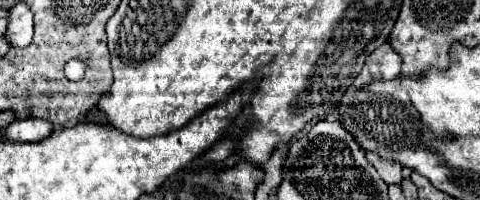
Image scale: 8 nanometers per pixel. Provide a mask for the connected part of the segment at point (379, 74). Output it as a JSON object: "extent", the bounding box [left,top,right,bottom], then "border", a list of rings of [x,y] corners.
{"extent":[353,41,401,89],"border":[[[389,41],[375,49],[363,65],[363,71],[357,75],[353,87],[361,89],[371,81],[389,81],[395,79],[401,71],[401,57],[391,49]]]}

